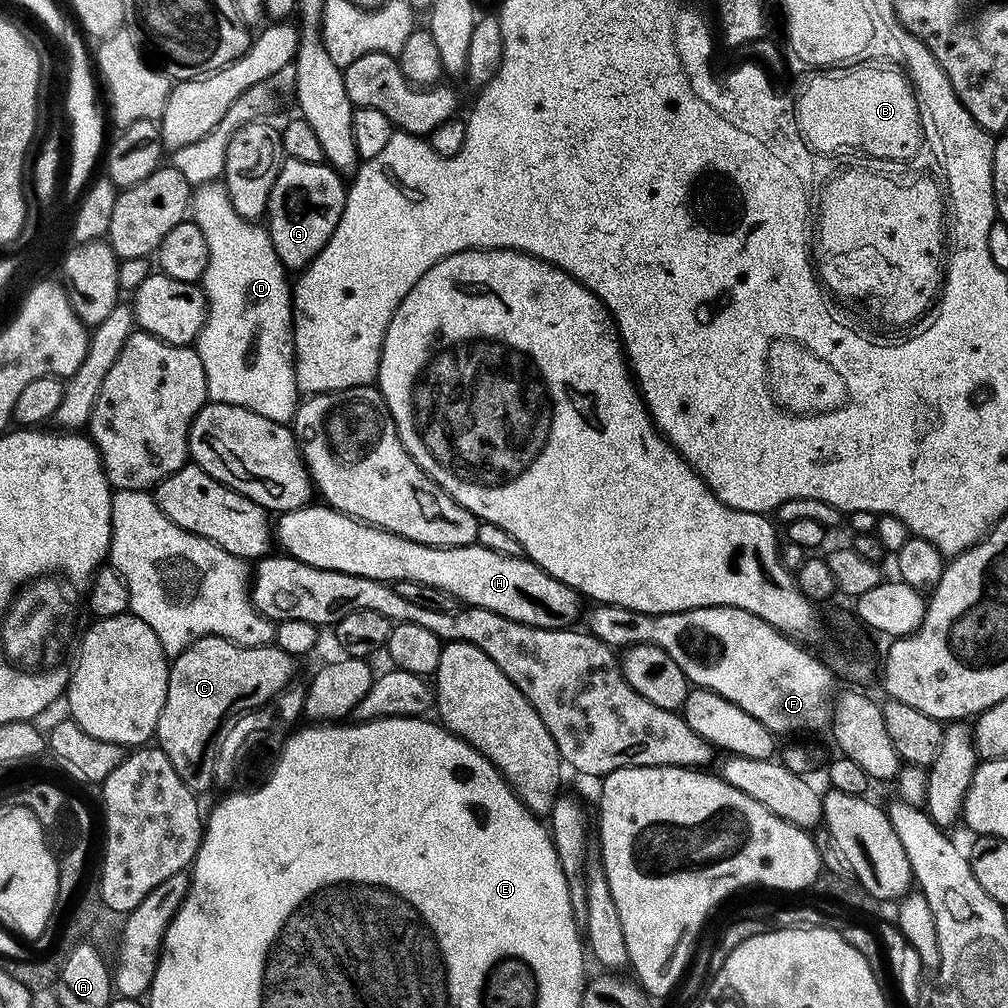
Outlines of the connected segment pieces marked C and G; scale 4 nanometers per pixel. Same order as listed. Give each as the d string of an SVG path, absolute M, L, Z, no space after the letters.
M216 636L194 641L171 661L166 702L154 740L192 792L203 794L213 787L216 751L224 726L241 712L263 708L293 679L296 664L289 652L278 647L247 648Z
M286 158L282 163L279 176L271 188L271 196L268 199L266 222L267 220L269 222L267 222L269 238L273 242L275 253L286 269L298 272L308 267L313 258L328 244L341 214L344 213L347 187L341 178L343 178L341 173L327 163L308 163L290 158Z

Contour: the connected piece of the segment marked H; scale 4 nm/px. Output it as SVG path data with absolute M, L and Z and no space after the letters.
M323 502L309 503L307 506L279 513L274 524L274 540L281 544L283 551L298 562L311 568L334 570L342 574L354 574L371 580L399 582L409 580L415 584L424 584L427 588L435 588L441 594L449 592L465 605L474 608L485 608L494 614L502 614L502 618L522 622L535 628L567 628L574 624L580 612L582 597L576 589L563 584L558 578L546 574L533 560L523 554L507 556L494 550L486 550L478 543L468 544L464 548L432 548L429 544L418 544L407 540L404 536L394 535L373 524L365 524L347 516L336 508L329 508Z

